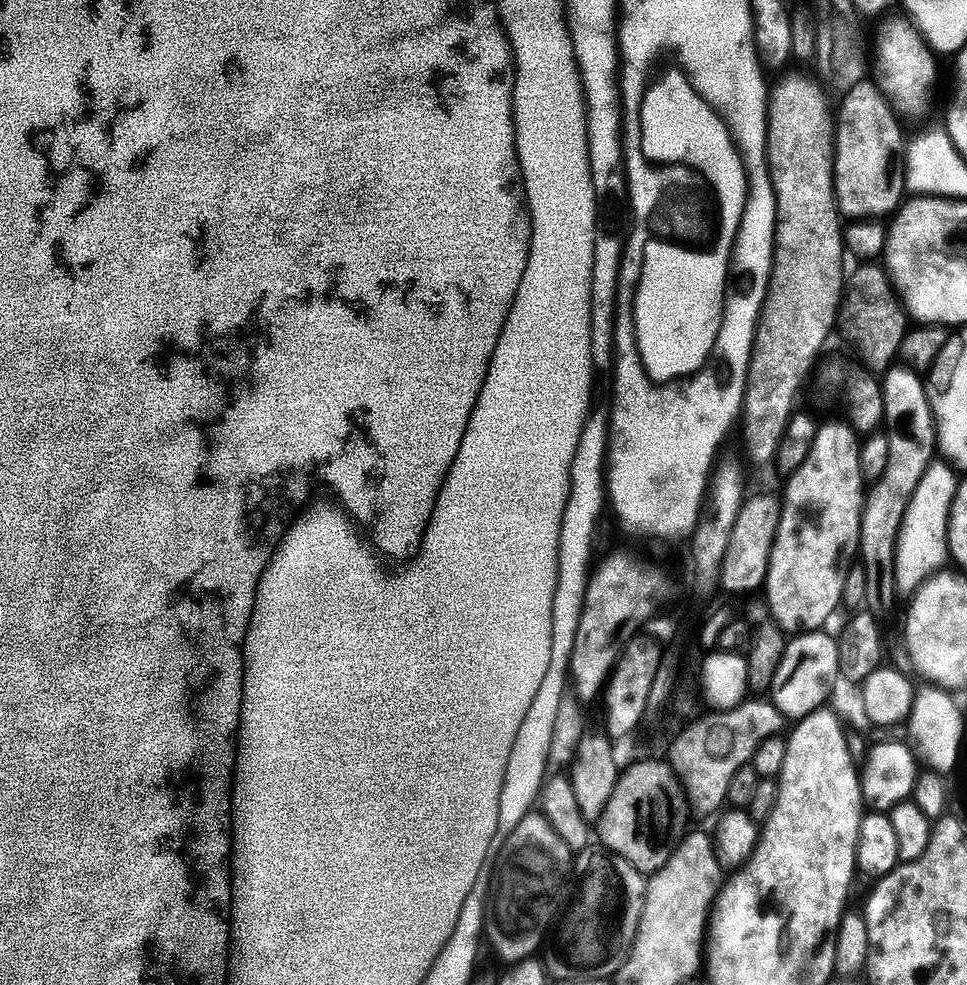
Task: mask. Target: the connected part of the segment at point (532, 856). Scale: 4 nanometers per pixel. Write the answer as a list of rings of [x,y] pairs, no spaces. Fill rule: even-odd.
[[[542,814],[524,816],[508,836],[494,860],[494,891],[490,896],[490,923],[486,928],[487,939],[488,936],[492,939],[492,948],[504,966],[533,959],[536,951],[546,944],[561,907],[560,891],[568,880],[572,860],[574,853],[558,838],[552,823]]]

